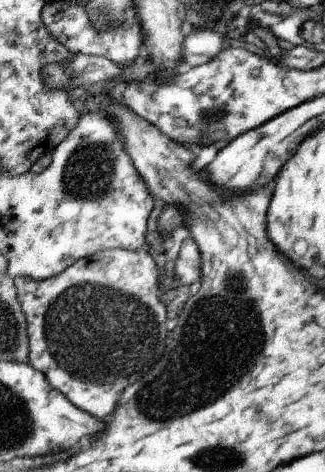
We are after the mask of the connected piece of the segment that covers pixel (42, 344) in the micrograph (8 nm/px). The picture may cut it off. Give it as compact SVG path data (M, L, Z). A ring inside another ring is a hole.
M143 247L136 251L131 249L100 251L98 254L77 260L71 267L60 272L59 275L52 275L44 280L34 280L32 277L15 277L15 289L18 292L23 311L27 315L30 344L29 364L42 371L53 388L64 393L64 396L67 396L72 404L84 409L84 412L89 412L92 416L101 420L111 418L120 404L120 398L124 390L150 372L157 360L163 355L169 340L169 333L166 329L166 308L160 302L160 294L158 294L158 282L160 282L158 276L160 276L158 268L156 268L152 256L148 254L148 248Z

